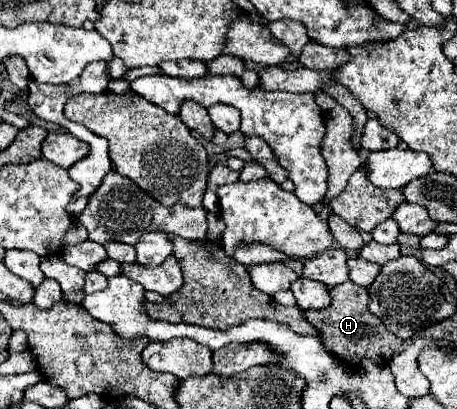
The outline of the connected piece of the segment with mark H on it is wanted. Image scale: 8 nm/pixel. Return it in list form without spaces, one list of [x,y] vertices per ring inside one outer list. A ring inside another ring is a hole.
[[[346,281],[330,289],[330,299],[332,301],[326,309],[304,311],[304,317],[314,327],[318,327],[324,339],[324,347],[350,365],[358,365],[362,359],[372,359],[378,365],[388,365],[388,361],[402,349],[402,341],[396,335],[390,335],[390,331],[382,327],[382,321],[376,315],[368,313],[368,291],[354,285],[352,281]]]

